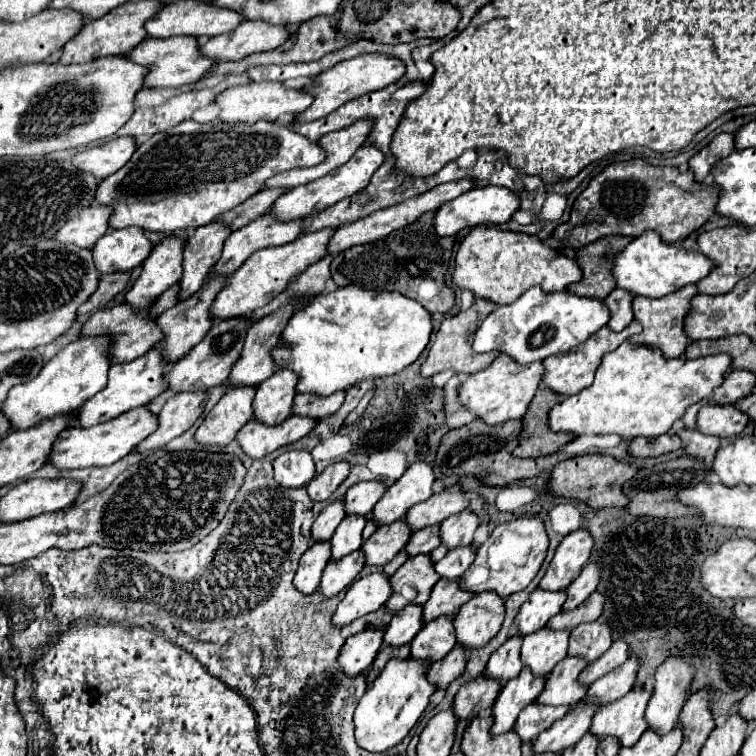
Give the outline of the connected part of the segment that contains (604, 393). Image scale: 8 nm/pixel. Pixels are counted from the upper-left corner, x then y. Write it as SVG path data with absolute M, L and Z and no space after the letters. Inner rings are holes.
M624 341L618 349L604 355L596 369L594 383L584 391L564 397L548 413L552 431L572 435L620 435L622 439L654 439L670 431L672 423L682 417L688 405L706 399L722 383L730 357L708 355L698 359L664 359L658 349L632 345Z

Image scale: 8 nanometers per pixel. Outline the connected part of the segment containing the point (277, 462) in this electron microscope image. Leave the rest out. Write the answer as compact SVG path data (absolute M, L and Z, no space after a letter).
M286 451L274 459L274 479L280 487L300 489L314 475L314 461L308 451Z

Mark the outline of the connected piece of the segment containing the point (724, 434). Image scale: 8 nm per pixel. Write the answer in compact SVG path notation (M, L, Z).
M706 405L698 411L696 431L700 431L702 435L730 439L740 435L746 423L748 423L748 415L734 409L732 405Z

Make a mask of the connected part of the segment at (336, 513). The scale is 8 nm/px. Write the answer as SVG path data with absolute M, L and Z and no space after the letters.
M332 501L314 521L312 525L312 541L328 541L336 527L340 525L340 521L346 517L344 513L344 505L342 501Z

